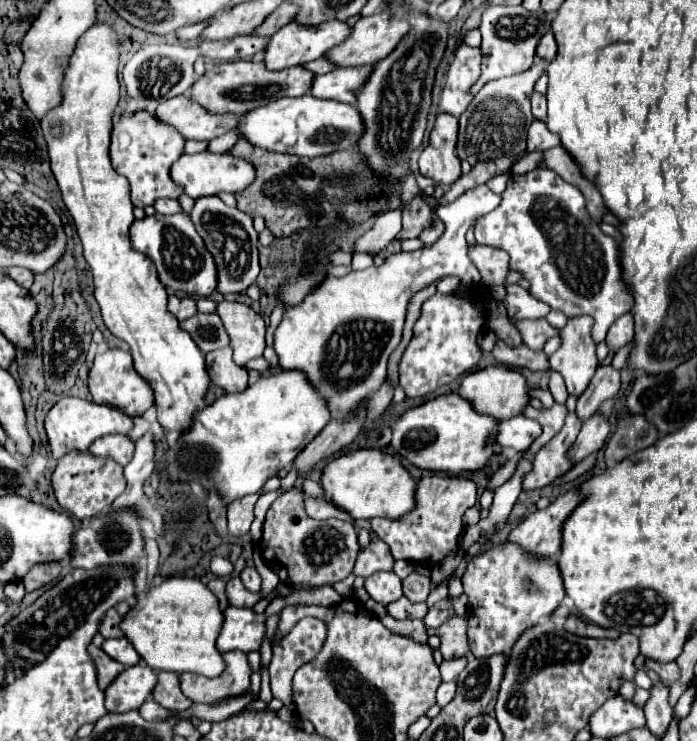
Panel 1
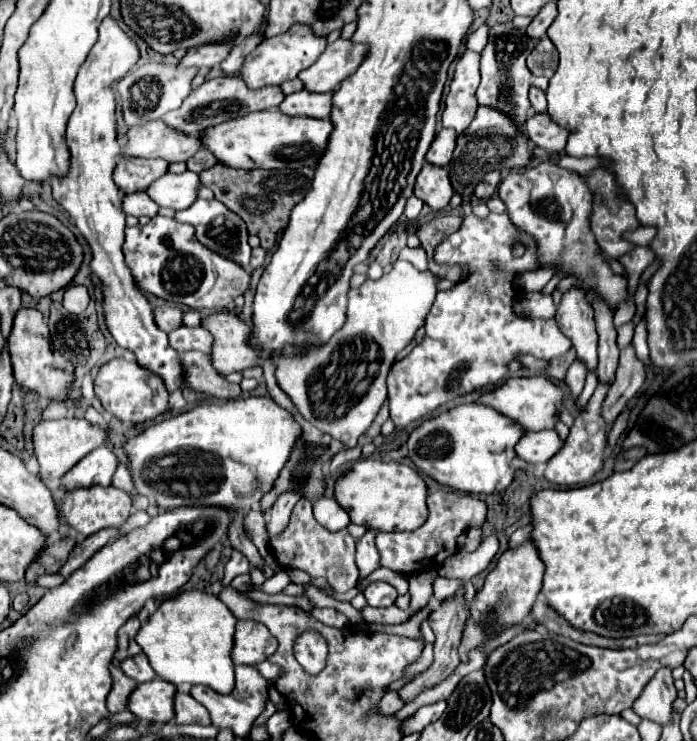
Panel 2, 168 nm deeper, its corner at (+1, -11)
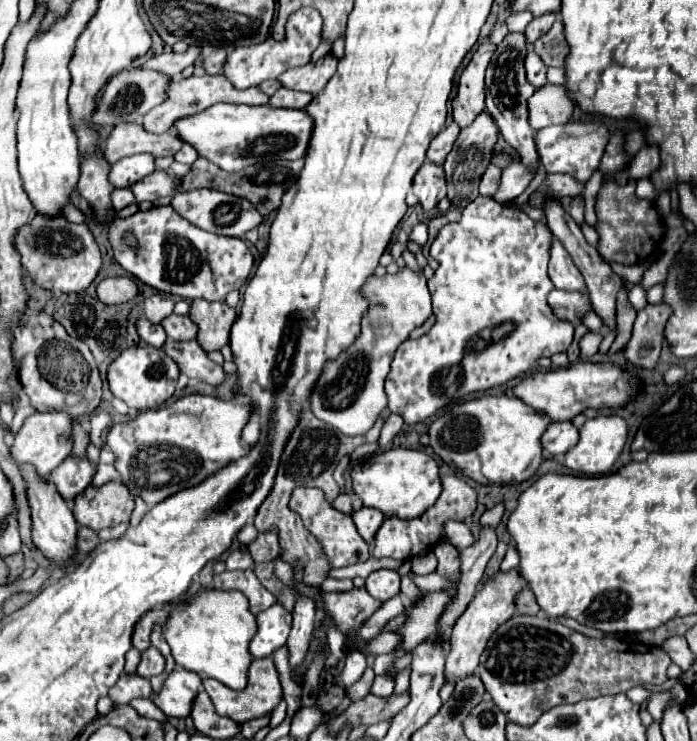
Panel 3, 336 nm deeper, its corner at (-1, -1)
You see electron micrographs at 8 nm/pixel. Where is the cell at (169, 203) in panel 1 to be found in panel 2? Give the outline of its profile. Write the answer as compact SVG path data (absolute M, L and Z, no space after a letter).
M135 192L135 194L127 194L123 198L123 208L125 208L125 214L131 214L131 216L157 216L159 214L159 204L155 204L149 196L145 196L145 192Z

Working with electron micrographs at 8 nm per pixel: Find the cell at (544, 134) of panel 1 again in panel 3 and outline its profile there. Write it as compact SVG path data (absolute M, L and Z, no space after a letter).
M545 84L537 88L535 94L527 100L527 108L529 108L531 128L541 130L545 126L569 122L573 116L575 104L563 86Z

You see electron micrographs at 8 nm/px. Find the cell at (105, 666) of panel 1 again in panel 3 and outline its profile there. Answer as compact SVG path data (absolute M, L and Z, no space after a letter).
M121 674L119 682L109 690L109 698L115 704L129 704L131 698L149 698L151 696L151 684L145 678L139 678L137 674L129 676L129 674Z

